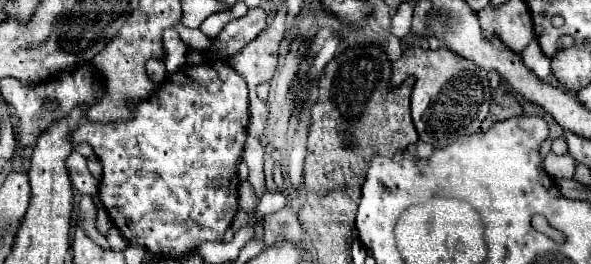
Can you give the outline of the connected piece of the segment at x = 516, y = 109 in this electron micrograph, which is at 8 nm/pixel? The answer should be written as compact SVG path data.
M503 84L493 92L493 100L491 100L491 112L485 118L485 122L481 124L483 130L491 128L495 122L513 118L513 116L523 116L523 108L521 104L515 100L515 94Z

